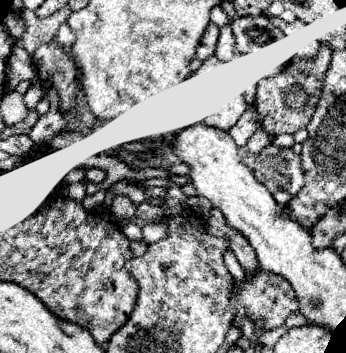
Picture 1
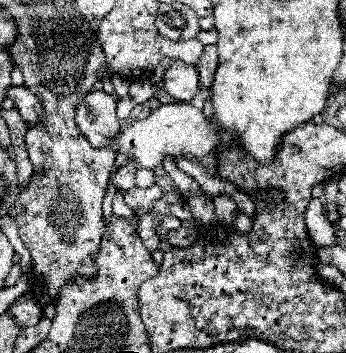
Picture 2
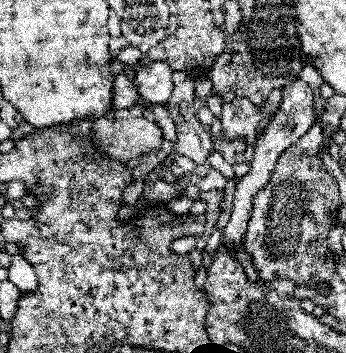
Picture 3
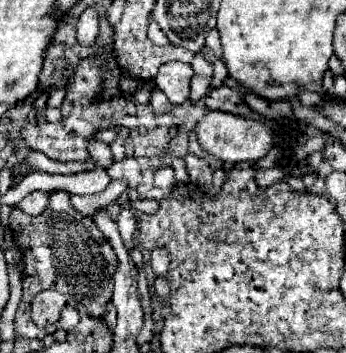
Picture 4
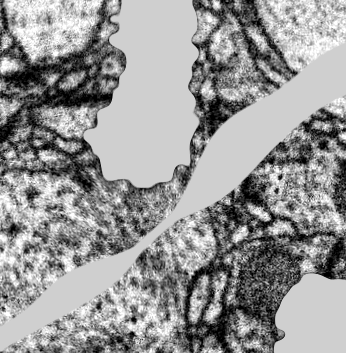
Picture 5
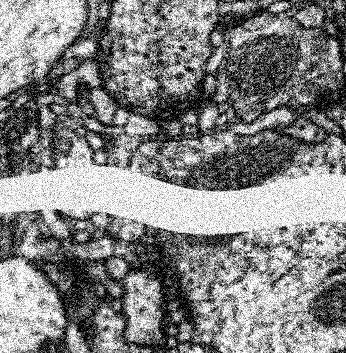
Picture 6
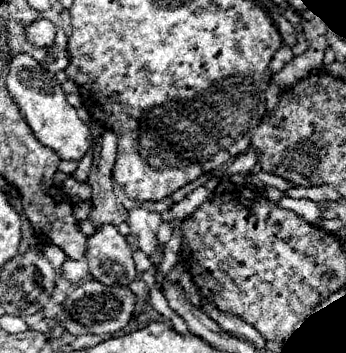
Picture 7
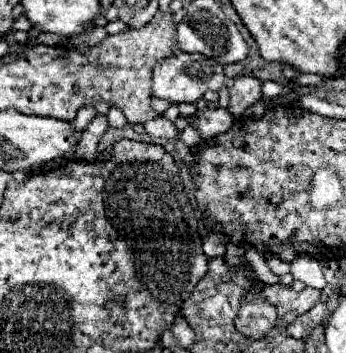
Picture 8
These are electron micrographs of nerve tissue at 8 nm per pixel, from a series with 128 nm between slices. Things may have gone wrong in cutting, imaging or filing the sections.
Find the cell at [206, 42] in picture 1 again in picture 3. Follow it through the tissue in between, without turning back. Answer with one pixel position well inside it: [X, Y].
[124, 95]

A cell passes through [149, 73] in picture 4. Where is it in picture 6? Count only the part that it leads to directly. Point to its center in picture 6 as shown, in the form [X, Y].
[47, 120]

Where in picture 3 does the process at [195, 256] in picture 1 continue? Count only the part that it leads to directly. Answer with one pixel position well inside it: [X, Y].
[259, 317]

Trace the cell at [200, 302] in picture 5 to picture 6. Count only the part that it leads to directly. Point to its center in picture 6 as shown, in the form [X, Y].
[312, 132]

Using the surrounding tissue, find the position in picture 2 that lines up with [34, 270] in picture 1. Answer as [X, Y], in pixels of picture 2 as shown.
[254, 320]

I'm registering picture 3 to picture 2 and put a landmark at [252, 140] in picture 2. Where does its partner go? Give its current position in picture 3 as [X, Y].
[89, 150]

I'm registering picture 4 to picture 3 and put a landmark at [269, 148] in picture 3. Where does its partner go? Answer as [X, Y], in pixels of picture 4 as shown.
[73, 160]

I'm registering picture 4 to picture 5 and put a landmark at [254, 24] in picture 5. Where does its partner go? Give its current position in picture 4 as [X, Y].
[77, 46]

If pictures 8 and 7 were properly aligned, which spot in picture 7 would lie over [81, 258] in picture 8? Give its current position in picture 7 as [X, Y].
[162, 54]

